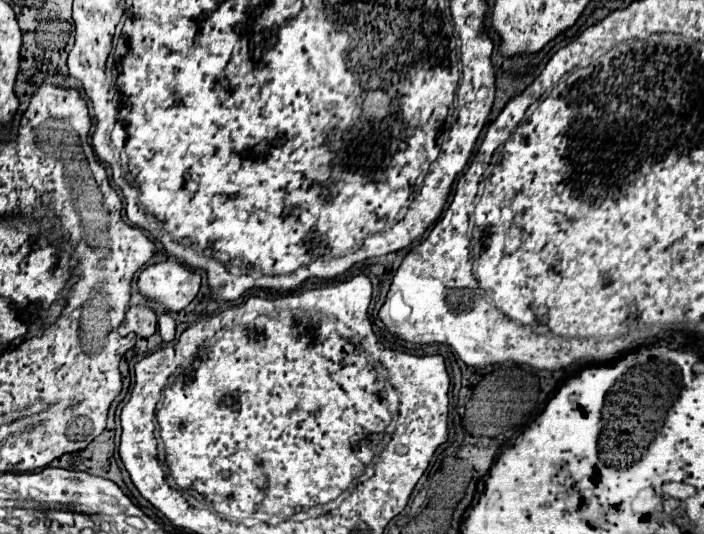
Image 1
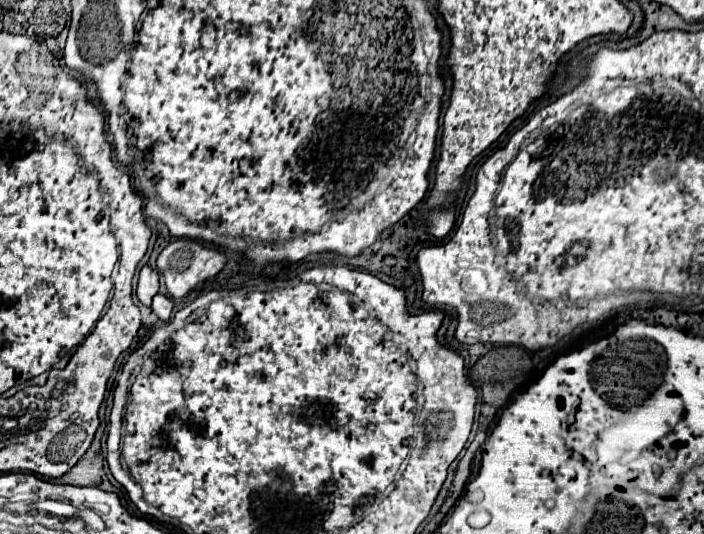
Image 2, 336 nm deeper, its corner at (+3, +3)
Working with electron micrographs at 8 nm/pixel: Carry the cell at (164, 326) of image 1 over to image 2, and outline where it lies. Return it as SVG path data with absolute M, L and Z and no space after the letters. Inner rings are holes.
M157 293L157 295L153 297L151 309L157 313L157 317L159 317L161 321L167 321L169 315L171 315L171 309L173 309L173 301L167 299L163 293Z

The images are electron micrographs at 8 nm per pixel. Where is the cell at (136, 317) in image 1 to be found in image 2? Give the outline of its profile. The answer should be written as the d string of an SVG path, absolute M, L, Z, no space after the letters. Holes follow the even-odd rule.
M149 265L141 267L139 283L137 283L137 297L143 305L151 305L153 295L159 291L159 273Z

